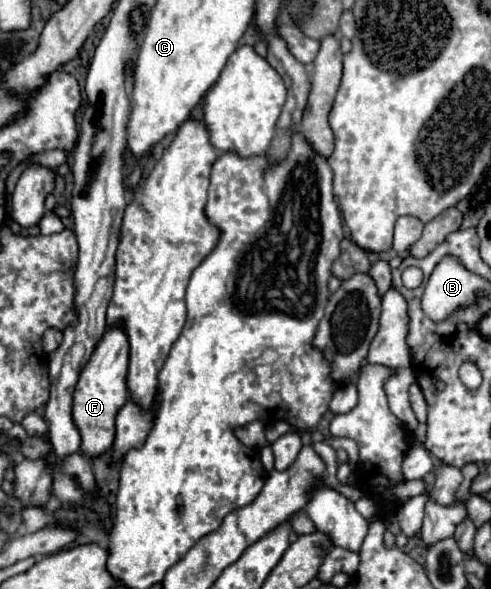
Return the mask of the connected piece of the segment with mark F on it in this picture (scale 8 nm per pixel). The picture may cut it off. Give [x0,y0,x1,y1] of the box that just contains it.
[73,328,127,458]

